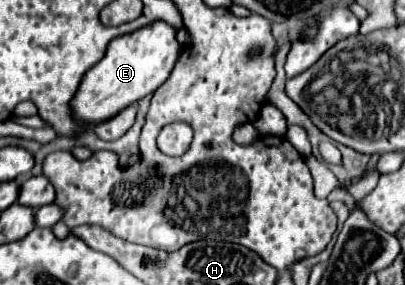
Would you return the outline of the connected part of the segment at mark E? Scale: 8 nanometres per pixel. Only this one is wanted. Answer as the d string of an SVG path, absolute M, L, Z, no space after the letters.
M153 21L133 33L115 37L107 45L105 57L85 73L77 95L73 97L73 117L77 123L95 125L117 115L123 107L137 103L141 97L153 93L169 73L173 71L175 61L179 59L183 47L175 39L177 29L165 21Z

